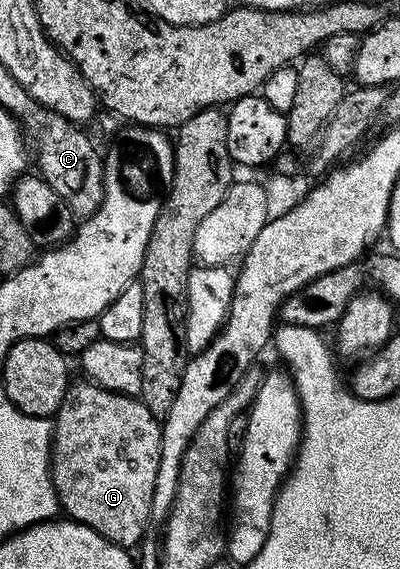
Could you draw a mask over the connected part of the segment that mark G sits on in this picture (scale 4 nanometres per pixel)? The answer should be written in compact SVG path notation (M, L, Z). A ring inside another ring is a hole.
M80 382L70 386L51 419L51 470L57 502L60 510L69 514L66 516L72 522L87 525L116 547L133 549L146 538L145 530L151 527L149 514L155 493L155 473L159 473L161 424L140 398L108 391L98 383Z

